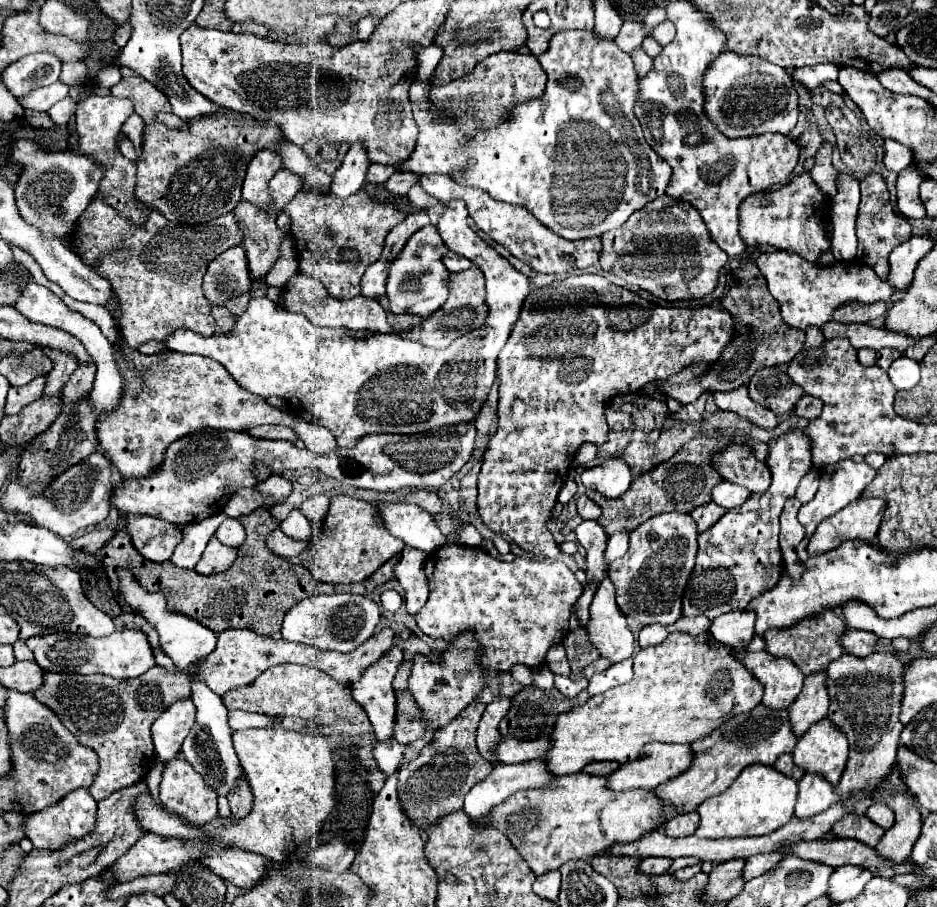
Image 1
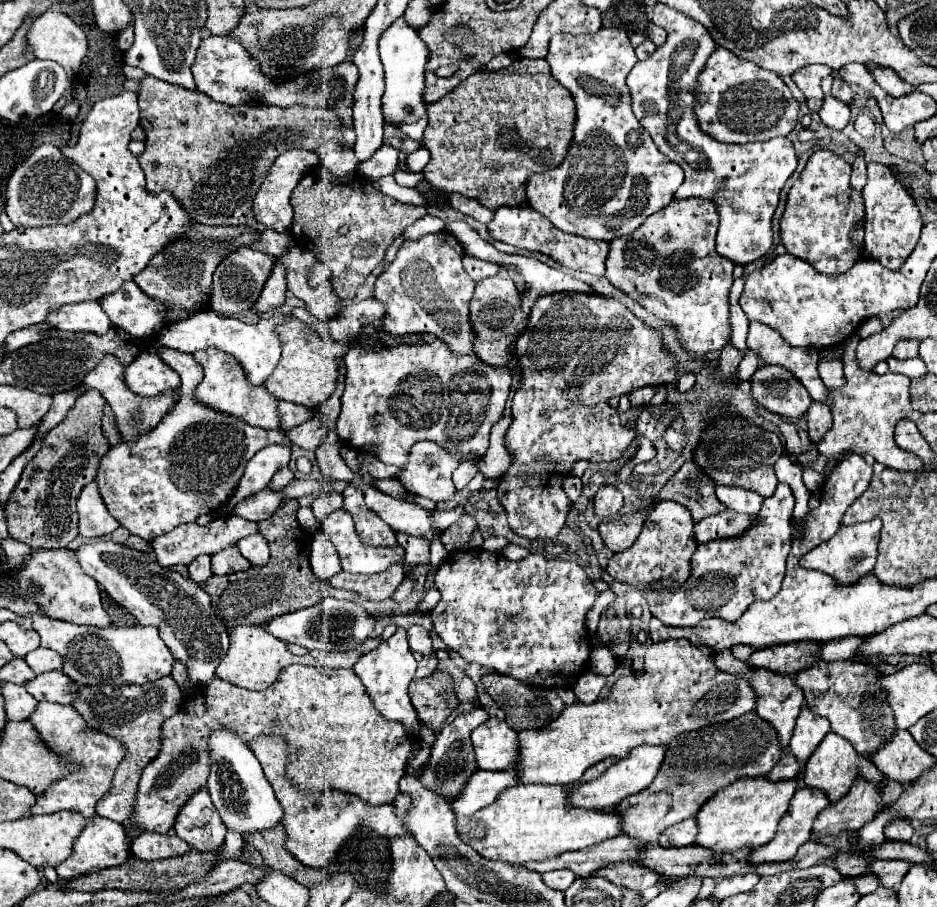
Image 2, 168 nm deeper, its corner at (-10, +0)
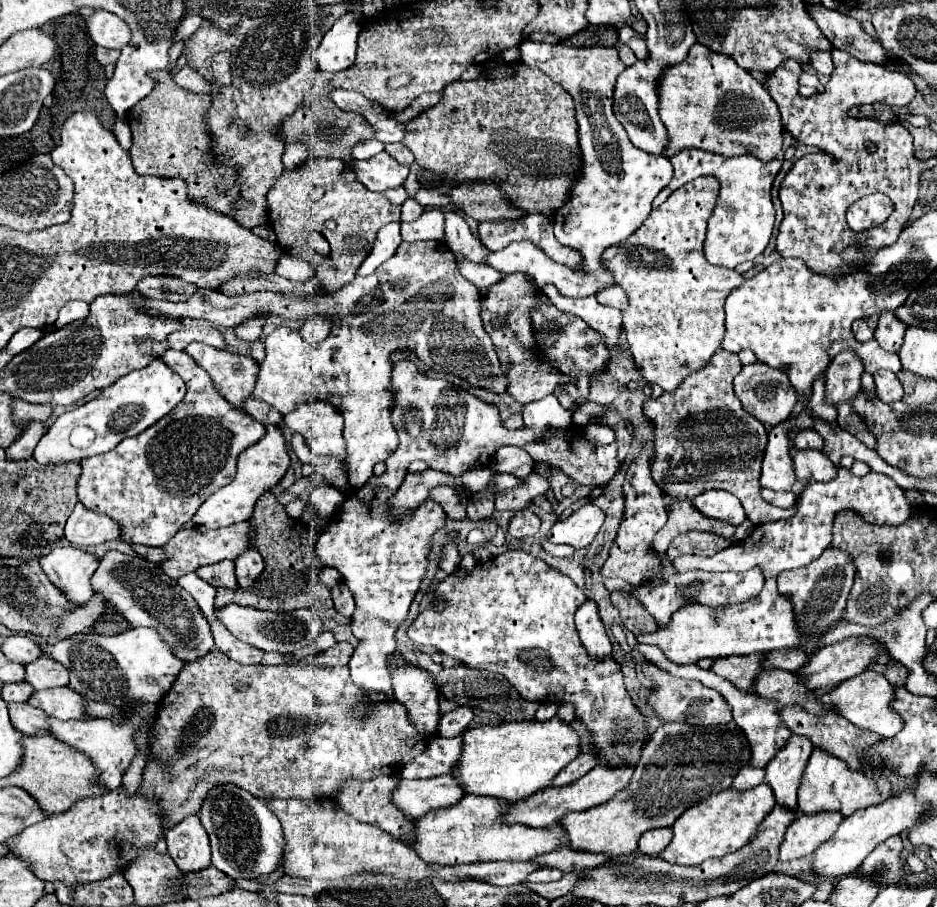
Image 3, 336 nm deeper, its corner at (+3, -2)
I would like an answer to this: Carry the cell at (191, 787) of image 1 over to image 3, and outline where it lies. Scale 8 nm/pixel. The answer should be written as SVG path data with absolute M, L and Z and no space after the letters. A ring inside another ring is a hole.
M187 816L165 832L169 856L181 872L197 872L211 866L211 848L199 816Z

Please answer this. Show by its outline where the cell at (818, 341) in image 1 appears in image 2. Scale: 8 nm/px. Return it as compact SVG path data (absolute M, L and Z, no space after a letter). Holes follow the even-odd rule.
M822 354L818 360L818 372L820 372L820 378L824 380L824 384L832 390L840 388L844 384L842 360L838 360L838 358L828 358Z

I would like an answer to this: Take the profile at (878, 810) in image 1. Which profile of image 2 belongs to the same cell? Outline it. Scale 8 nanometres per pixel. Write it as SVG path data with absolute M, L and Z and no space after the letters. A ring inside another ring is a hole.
M894 820L894 824L886 826L886 838L888 840L910 840L914 834L912 826L908 820Z

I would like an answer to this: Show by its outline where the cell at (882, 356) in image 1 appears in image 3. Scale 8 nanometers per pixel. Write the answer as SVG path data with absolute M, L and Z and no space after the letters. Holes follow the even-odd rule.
M881 312L879 314L879 322L877 322L877 330L875 330L875 340L879 342L879 346L887 352L899 352L901 344L903 344L903 336L905 336L907 326L901 324L901 320L895 316L895 312Z

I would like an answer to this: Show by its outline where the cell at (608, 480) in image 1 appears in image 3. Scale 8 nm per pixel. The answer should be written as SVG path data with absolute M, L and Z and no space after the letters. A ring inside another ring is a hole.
M585 504L577 512L573 512L569 518L555 522L547 538L555 544L569 544L573 548L585 548L597 536L603 520L605 520L605 514L601 508L593 504Z

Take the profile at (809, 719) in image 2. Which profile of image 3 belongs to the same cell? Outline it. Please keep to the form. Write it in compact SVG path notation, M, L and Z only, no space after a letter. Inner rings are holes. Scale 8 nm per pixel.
M791 736L787 746L769 762L765 782L771 786L779 806L797 812L797 790L811 752L813 744L807 738Z

